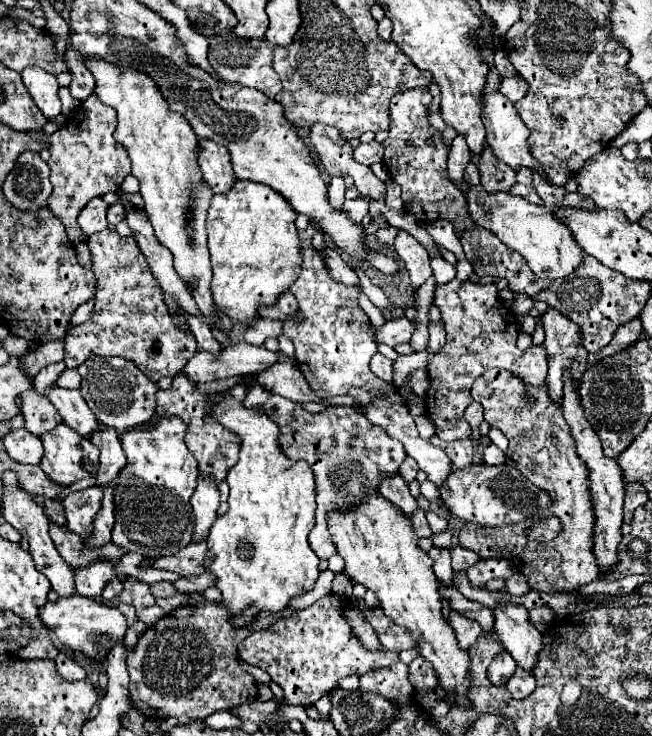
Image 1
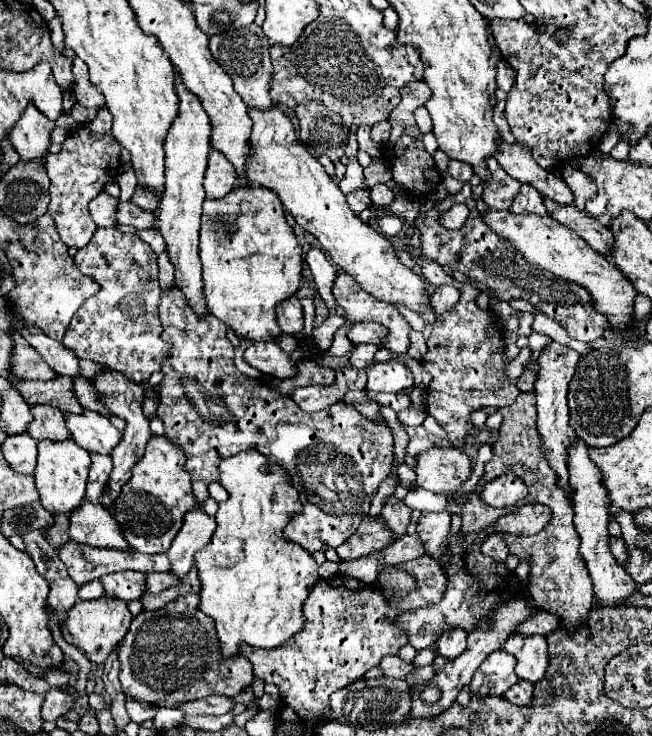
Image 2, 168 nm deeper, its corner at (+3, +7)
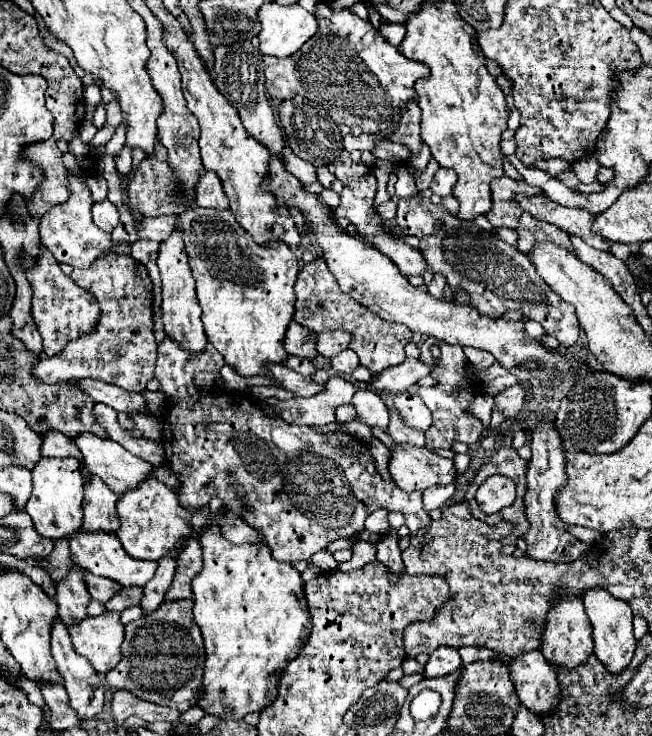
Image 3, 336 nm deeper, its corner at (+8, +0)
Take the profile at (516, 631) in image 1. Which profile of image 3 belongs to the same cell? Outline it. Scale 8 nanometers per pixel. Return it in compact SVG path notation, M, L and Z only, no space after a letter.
M540 650L524 652L520 658L508 662L512 682L520 702L536 714L548 714L558 704L556 668L544 658Z

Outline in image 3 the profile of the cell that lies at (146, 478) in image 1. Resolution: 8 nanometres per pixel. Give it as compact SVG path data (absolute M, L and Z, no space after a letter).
M154 474L136 486L136 490L122 494L116 506L120 516L120 528L116 530L116 536L132 558L158 560L168 550L184 544L184 540L194 532L190 526L190 512L180 506L174 488L160 482Z

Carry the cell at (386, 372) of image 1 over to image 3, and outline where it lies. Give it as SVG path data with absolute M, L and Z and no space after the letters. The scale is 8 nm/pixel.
M344 350L338 356L334 356L330 360L330 364L332 364L332 368L338 374L352 374L360 366L360 360L356 358L356 352L354 350Z

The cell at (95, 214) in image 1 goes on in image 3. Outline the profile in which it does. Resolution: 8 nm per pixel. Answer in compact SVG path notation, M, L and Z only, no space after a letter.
M110 200L96 202L92 206L92 220L104 232L112 232L114 226L118 224L118 210L116 210L116 206Z

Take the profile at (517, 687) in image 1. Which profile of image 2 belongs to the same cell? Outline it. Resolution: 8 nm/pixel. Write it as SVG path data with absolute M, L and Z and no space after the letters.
M519 681L517 685L513 685L507 693L505 693L505 699L511 701L513 705L519 705L519 707L525 707L531 703L531 695L533 695L533 685L525 683L525 681Z

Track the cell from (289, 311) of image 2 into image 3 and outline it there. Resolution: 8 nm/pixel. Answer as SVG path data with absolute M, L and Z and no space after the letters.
M290 322L284 338L284 350L288 354L296 354L302 358L314 358L316 356L316 336L308 338L310 330L304 330L298 322Z

